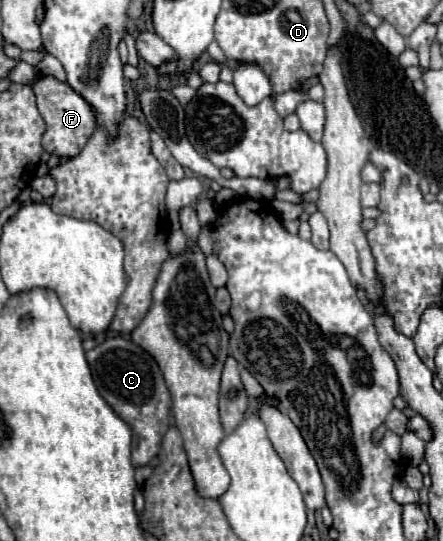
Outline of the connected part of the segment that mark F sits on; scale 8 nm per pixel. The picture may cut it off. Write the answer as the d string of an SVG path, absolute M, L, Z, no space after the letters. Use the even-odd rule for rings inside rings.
M41 76L31 86L37 98L39 114L47 124L43 134L43 148L49 154L57 154L61 158L77 156L97 128L97 112L67 82L57 82L57 78L53 76Z

